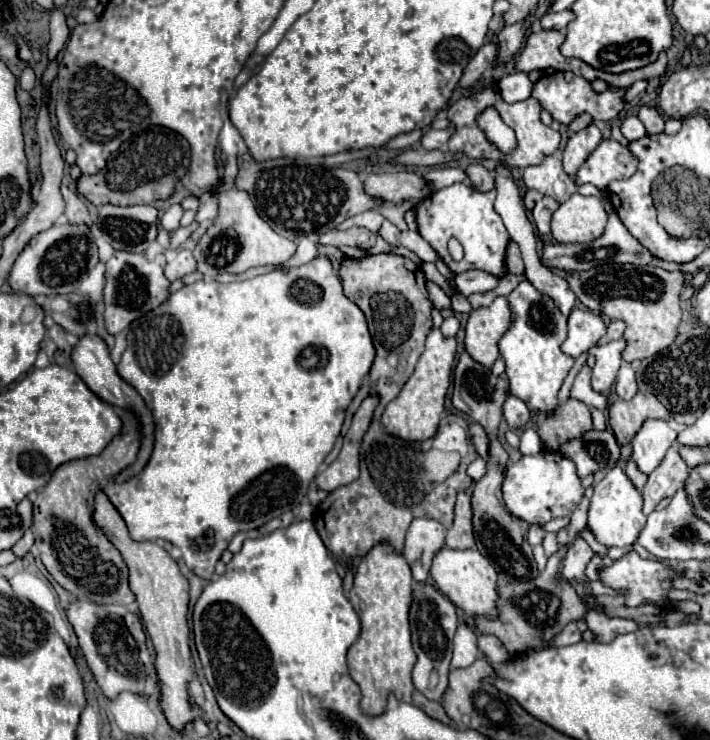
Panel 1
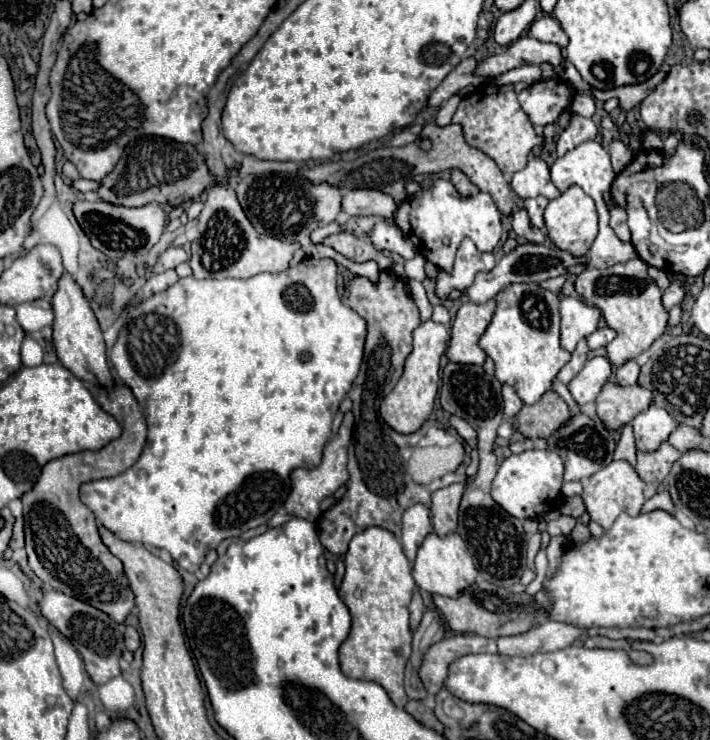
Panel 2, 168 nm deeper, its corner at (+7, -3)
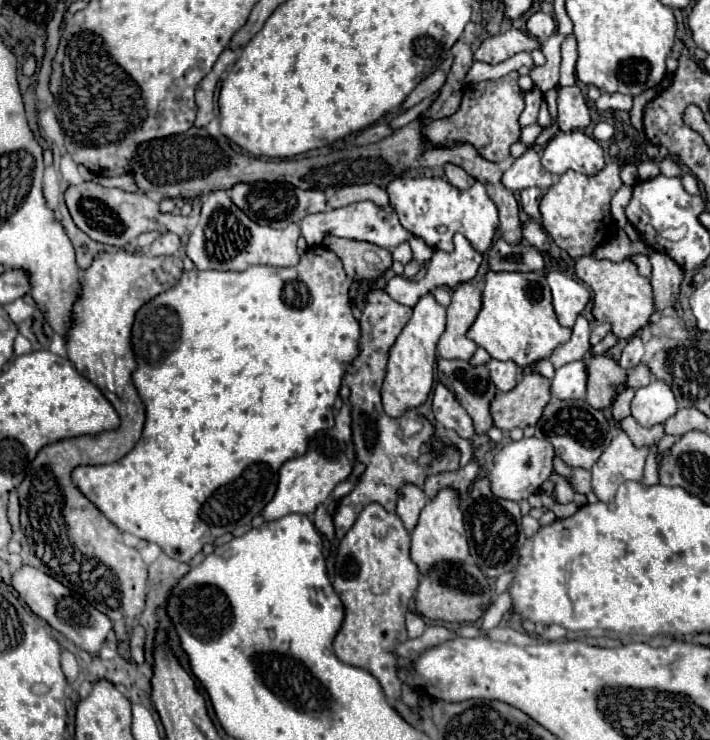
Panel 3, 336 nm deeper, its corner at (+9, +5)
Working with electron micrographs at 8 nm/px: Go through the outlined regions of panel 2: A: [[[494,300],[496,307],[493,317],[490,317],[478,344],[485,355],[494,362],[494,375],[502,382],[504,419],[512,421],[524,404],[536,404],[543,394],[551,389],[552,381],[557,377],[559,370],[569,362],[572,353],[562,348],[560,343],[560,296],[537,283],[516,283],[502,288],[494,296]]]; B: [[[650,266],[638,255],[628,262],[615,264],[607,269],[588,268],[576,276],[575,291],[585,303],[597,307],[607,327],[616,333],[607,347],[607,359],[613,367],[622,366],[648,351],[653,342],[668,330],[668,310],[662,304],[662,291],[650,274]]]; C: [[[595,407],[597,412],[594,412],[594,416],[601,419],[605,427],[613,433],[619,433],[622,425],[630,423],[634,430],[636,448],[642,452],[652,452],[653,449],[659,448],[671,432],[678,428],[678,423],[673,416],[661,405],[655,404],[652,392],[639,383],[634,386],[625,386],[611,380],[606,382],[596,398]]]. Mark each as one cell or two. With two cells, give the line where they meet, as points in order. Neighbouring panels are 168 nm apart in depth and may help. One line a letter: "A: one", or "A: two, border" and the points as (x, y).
A: two, border (502, 384), (507, 383), (510, 385), (524, 403)
B: one
C: two, border (652, 402), (639, 411), (630, 420), (630, 423)

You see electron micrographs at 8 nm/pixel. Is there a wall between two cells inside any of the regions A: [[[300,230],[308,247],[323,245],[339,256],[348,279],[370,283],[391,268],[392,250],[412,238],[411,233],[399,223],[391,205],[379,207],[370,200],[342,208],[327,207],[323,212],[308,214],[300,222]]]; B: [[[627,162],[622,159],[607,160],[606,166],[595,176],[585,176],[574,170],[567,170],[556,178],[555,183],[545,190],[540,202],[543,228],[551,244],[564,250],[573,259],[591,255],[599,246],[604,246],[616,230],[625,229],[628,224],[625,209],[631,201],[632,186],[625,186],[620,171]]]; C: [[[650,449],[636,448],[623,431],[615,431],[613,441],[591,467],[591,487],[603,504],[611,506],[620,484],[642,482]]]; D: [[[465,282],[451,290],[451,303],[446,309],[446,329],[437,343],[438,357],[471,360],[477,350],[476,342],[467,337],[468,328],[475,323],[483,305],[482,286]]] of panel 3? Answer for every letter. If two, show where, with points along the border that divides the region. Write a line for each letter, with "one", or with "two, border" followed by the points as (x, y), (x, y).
A: two, border (322, 244), (321, 240), (327, 234), (332, 234), (375, 243), (391, 251)
B: two, border (624, 185), (612, 196), (609, 203), (609, 212), (617, 229)
C: one
D: one

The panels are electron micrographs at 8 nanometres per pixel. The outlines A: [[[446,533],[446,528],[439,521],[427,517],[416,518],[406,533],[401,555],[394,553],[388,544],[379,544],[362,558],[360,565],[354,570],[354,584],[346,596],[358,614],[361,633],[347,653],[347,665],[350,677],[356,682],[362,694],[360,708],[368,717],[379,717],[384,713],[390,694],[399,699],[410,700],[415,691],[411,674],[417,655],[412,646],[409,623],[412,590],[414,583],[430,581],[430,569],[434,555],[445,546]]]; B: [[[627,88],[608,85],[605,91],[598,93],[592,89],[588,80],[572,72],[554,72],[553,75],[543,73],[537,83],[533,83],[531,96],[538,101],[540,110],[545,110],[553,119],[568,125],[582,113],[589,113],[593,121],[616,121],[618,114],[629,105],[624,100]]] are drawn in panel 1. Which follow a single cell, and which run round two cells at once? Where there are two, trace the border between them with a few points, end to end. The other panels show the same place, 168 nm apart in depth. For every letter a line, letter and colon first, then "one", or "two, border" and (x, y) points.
A: two, border (400, 555), (409, 566), (414, 582)
B: one

